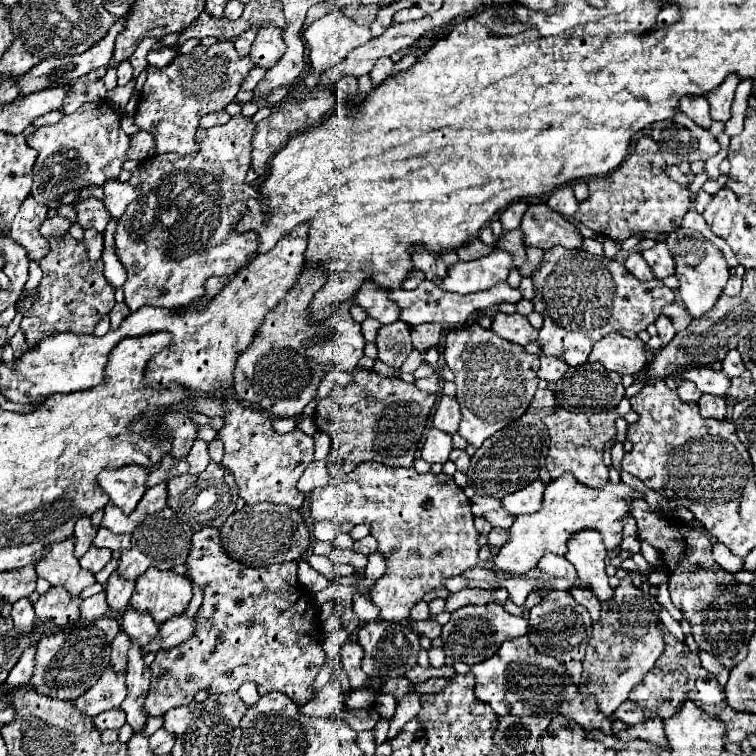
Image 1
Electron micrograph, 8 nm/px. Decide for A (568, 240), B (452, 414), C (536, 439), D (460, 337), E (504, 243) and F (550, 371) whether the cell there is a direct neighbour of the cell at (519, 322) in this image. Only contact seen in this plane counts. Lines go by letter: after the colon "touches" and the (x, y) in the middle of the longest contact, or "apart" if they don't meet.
A: apart
B: apart
C: apart
D: touches (505, 338)
E: apart
F: apart

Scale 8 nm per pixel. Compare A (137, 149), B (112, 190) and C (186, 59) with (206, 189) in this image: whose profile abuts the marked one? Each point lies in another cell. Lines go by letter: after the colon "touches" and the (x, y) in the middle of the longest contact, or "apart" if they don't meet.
A: touches (147, 156)
B: touches (131, 200)
C: touches (187, 154)

